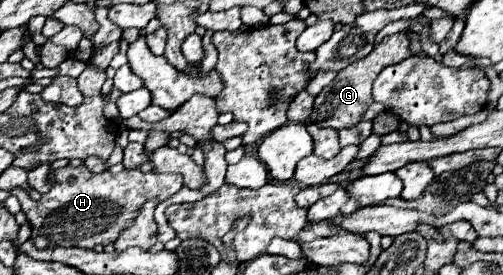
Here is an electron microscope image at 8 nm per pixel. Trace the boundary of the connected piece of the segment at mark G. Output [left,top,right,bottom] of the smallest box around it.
[309,31,411,129]

